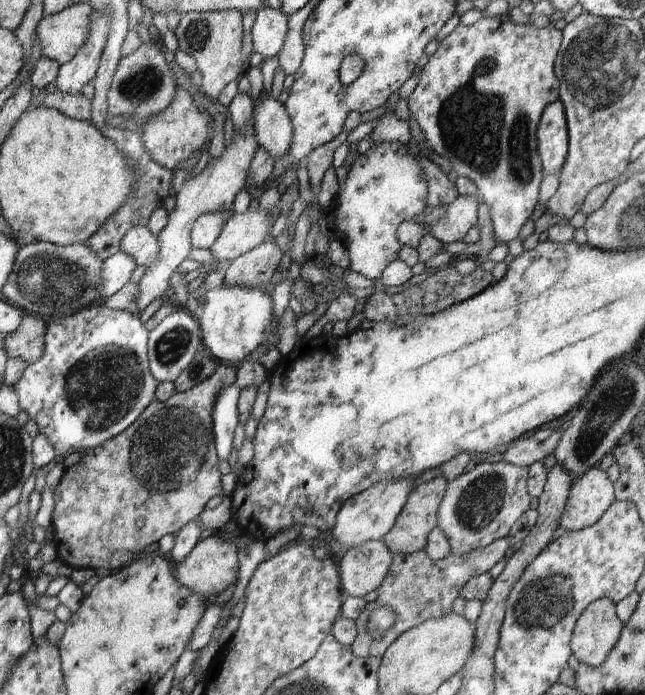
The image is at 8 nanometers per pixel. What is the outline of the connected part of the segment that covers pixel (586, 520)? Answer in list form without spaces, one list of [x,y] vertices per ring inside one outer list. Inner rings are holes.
[[[598,466],[591,468],[573,482],[560,527],[566,531],[578,531],[592,526],[614,501],[613,482],[608,479],[606,471]]]

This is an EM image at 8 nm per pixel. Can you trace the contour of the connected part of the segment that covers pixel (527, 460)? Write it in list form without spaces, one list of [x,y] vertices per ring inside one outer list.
[[[560,429],[554,431],[544,441],[537,441],[532,435],[517,438],[510,442],[502,458],[510,464],[524,468],[529,467],[534,462],[542,461],[543,458],[554,452],[560,438],[562,438],[562,433]]]

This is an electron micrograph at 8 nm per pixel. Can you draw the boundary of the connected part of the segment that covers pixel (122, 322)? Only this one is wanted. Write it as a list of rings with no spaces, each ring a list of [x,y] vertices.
[[[102,303],[82,308],[72,316],[54,316],[46,321],[44,352],[40,360],[28,364],[13,386],[20,410],[36,422],[39,434],[50,442],[57,459],[102,446],[124,432],[152,404],[159,382],[149,369],[148,336],[138,312],[111,309]]]

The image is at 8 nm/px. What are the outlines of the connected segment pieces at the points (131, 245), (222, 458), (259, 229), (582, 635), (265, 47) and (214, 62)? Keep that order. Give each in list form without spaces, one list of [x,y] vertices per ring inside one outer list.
[[[147,225],[130,228],[121,240],[120,250],[136,262],[136,266],[146,266],[158,258],[160,241],[155,234],[148,230]]]
[[[235,384],[228,388],[222,388],[218,392],[218,398],[212,408],[214,446],[220,462],[226,462],[232,450],[235,426],[239,423],[237,406],[240,391],[241,388]]]
[[[265,210],[233,211],[220,236],[209,248],[216,262],[231,262],[260,246],[270,232],[272,216]]]
[[[612,600],[590,603],[576,621],[570,641],[572,654],[580,663],[594,668],[604,664],[624,626]]]
[[[261,7],[252,26],[253,50],[266,59],[278,56],[288,32],[288,17],[280,9]]]
[[[238,10],[189,12],[182,15],[174,34],[179,49],[194,58],[202,74],[202,90],[205,98],[216,101],[227,84],[238,81],[246,66],[242,63],[242,14]]]

